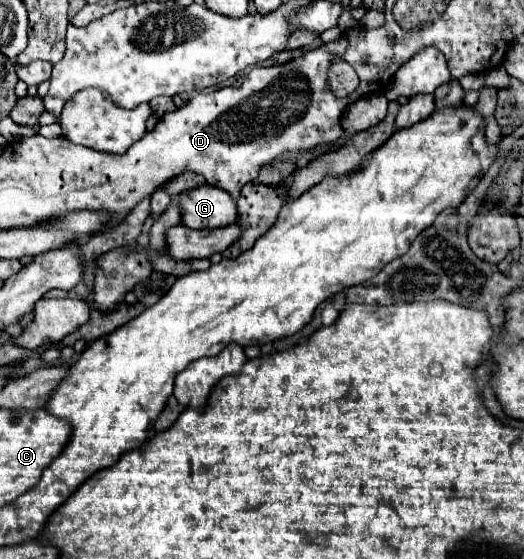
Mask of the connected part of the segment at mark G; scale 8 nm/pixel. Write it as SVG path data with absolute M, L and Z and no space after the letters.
M208 183L180 193L178 207L182 225L190 229L216 229L236 221L236 203L232 197Z

